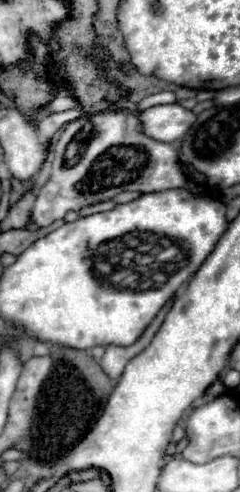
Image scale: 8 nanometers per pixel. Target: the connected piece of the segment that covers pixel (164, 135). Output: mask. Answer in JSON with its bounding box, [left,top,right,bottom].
[138,105,196,143]

